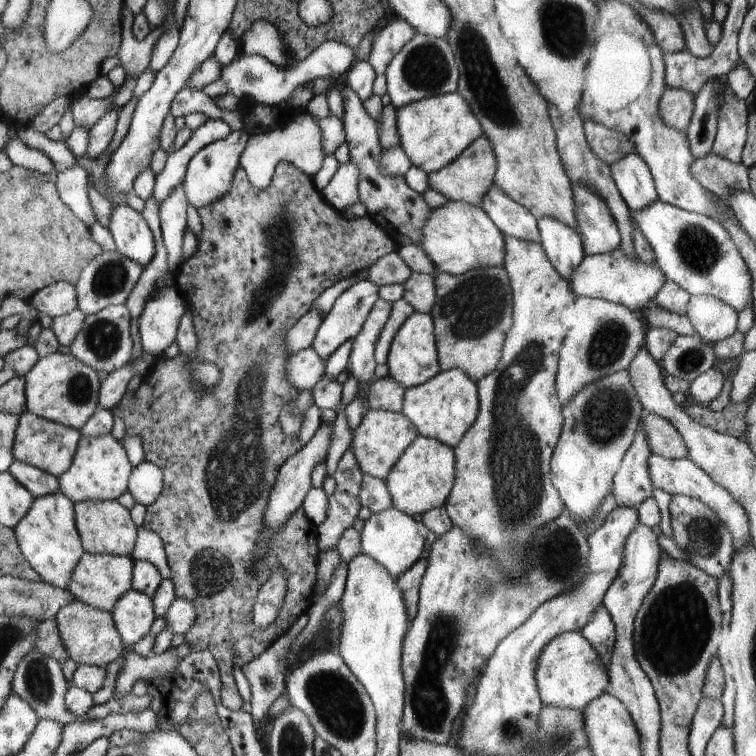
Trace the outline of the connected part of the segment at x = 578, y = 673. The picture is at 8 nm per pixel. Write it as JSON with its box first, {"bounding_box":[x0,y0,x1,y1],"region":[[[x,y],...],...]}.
{"bounding_box":[535,631,609,711],"region":[[[581,631],[563,632],[551,638],[548,644],[544,645],[536,661],[535,681],[543,705],[560,707],[561,709],[576,709],[577,711],[581,711],[591,700],[602,695],[609,683],[608,675],[603,671],[597,652]]]}

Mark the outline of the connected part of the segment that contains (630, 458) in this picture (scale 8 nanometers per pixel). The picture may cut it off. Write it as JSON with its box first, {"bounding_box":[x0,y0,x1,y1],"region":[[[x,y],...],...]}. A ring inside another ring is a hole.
{"bounding_box":[613,415,653,509],"region":[[[641,415],[641,422],[637,429],[634,442],[630,445],[630,448],[625,452],[623,461],[620,468],[616,471],[613,478],[613,492],[616,504],[618,507],[630,507],[636,509],[644,502],[653,496],[653,484],[649,477],[649,470],[647,467],[648,455],[651,452],[649,449],[648,441],[645,439],[645,433],[643,432],[643,418]]]}

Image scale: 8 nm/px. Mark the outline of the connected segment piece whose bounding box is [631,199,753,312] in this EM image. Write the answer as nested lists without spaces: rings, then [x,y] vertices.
[[[660,199],[640,210],[631,211],[631,215],[635,226],[640,229],[652,248],[656,259],[655,264],[659,266],[666,281],[675,282],[691,295],[715,296],[736,312],[741,311],[746,305],[753,308],[749,270],[732,237],[720,223],[710,216],[685,211]]]

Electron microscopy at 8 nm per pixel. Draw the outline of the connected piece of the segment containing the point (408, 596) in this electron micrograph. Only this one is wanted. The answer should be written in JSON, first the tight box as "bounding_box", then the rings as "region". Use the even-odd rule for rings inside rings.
{"bounding_box":[394,557,428,626],"region":[[[420,557],[410,568],[406,569],[399,577],[394,577],[398,588],[402,591],[409,626],[417,615],[417,604],[419,601],[419,586],[423,579],[428,561]]]}

